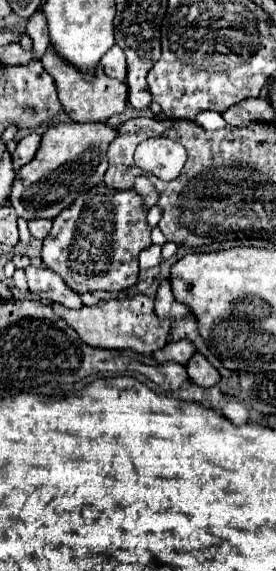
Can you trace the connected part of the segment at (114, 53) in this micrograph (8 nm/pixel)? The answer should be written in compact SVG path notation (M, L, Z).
M114 44L112 50L108 50L108 54L104 54L100 64L110 78L116 78L122 82L126 80L126 58L124 58L124 52L120 50L118 44Z

